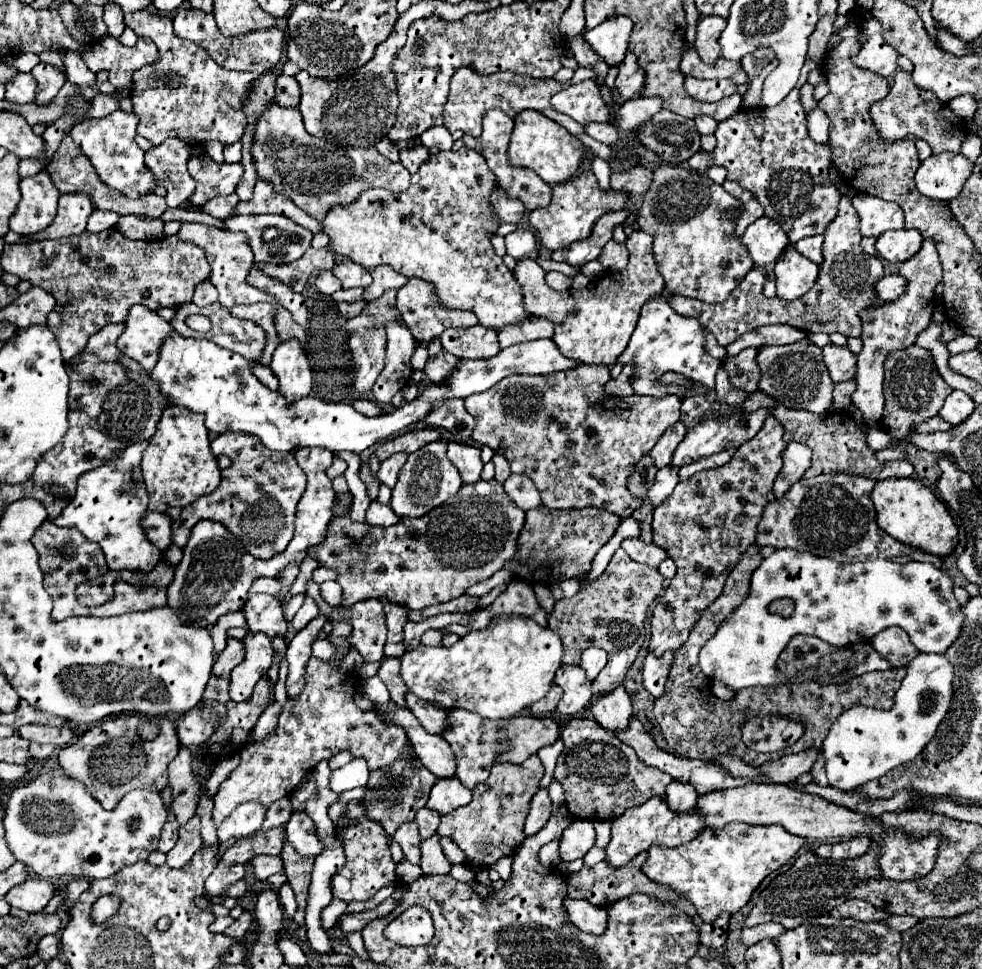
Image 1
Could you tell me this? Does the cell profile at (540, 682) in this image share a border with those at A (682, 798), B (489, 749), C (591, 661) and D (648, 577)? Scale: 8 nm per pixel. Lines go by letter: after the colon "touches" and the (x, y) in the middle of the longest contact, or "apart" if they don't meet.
A: apart
B: touches (481, 715)
C: apart
D: touches (560, 641)

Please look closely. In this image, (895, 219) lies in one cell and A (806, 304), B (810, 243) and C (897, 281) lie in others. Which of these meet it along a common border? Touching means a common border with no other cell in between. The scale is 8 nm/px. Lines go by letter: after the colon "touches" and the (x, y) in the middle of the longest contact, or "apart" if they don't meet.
A: touches (858, 217)
B: apart
C: apart

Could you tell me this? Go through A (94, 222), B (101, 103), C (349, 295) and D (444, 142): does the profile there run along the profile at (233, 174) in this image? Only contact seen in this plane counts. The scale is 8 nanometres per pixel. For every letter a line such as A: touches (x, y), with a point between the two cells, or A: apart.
A: apart
B: apart
C: apart
D: apart

